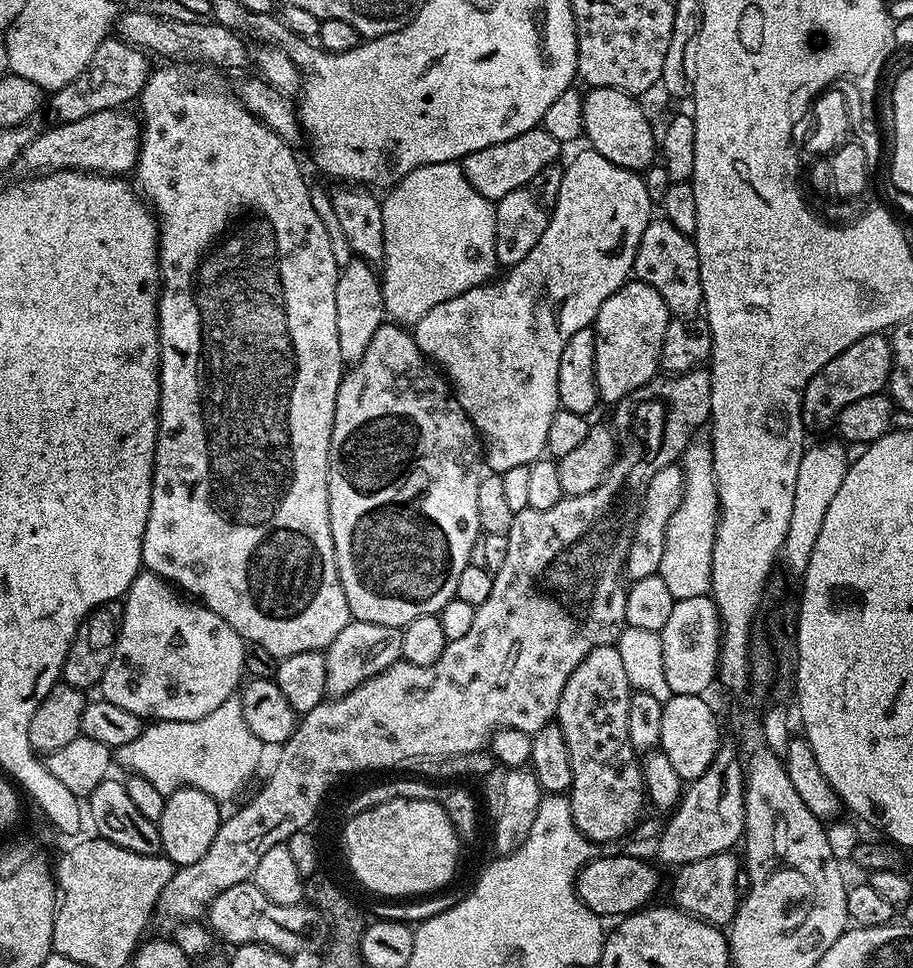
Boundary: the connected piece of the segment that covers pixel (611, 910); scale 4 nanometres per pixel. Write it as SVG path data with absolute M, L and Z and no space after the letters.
M600 856L588 861L576 879L576 894L594 914L602 918L616 916L623 918L632 912L638 912L649 903L648 900L660 888L659 867L651 868L644 860L636 856Z

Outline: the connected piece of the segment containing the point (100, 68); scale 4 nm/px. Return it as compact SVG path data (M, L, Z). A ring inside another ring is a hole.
M119 38L103 40L94 50L94 58L88 68L74 82L65 88L55 89L52 100L52 112L59 123L78 122L78 118L86 118L86 114L98 114L98 110L111 108L123 109L128 103L135 101L144 88L150 75L149 57L133 44Z

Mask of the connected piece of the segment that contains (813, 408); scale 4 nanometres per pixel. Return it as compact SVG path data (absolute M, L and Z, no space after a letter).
M875 332L866 338L858 338L854 346L846 346L846 350L830 358L830 362L826 362L826 366L822 366L822 370L809 379L804 388L802 422L805 429L809 433L831 429L838 414L842 414L850 402L858 402L858 398L866 398L875 392L884 392L891 369L892 342L887 335Z

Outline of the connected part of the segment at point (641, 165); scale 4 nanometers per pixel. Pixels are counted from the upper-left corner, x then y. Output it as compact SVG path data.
M588 88L583 93L582 122L584 136L589 140L591 151L602 154L610 162L643 173L658 160L658 132L652 129L644 108L637 97L613 88Z

